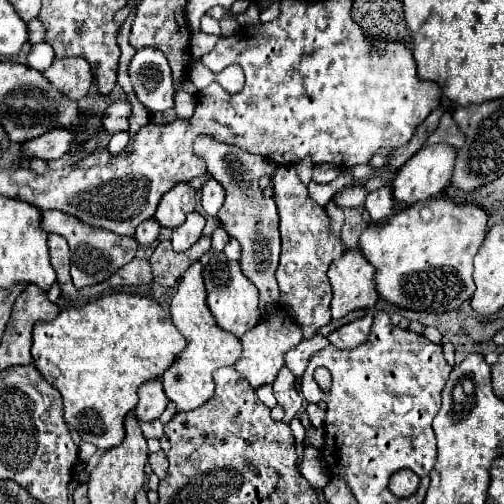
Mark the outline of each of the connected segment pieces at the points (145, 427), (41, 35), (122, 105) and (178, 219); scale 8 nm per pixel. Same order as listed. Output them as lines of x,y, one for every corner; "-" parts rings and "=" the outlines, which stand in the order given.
152,420
152,422
142,422
142,432
146,438
160,438
164,434
164,426
160,420
=
34,18
28,22
28,32
30,32
30,42
36,44
36,42
42,42
46,38
46,28
44,28
44,22
40,18
=
128,98
124,100
114,100
106,112
104,112
104,120
102,126
108,132
118,132
118,130
128,130
128,118
130,118
130,110
132,110
132,102
=
180,182
162,196
154,218
166,228
176,228
186,220
186,214
192,212
194,208
196,208
196,190
190,184

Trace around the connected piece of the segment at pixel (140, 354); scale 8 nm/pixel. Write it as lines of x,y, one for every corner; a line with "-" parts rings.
116,292
90,300
84,306
68,306
52,322
36,322
32,358
40,374
62,394
66,424
74,428
84,442
108,450
124,440
124,416
134,410
138,402
138,386
150,378
162,376
182,348
184,338
180,338
170,314
166,314
158,302
138,294

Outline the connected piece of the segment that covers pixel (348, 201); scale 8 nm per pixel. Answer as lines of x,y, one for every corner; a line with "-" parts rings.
352,186
348,190
342,190
336,198
334,198
334,204
340,206
340,208
358,208
364,204
364,198
366,198
366,190
362,186

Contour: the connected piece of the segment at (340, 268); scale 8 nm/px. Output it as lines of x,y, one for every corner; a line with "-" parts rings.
360,248
346,250
330,264
332,284
332,320
342,318
356,308
372,308
378,302
376,268
362,256

